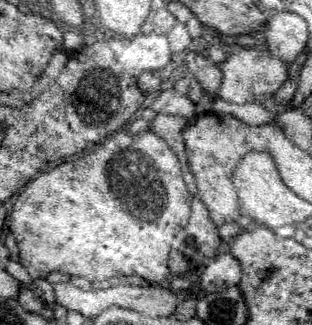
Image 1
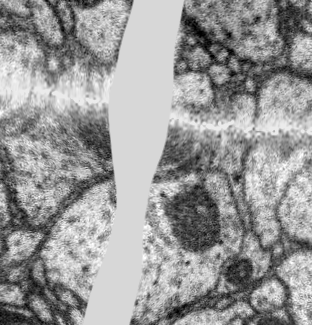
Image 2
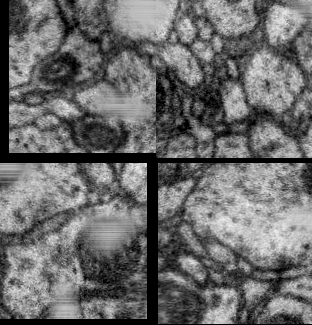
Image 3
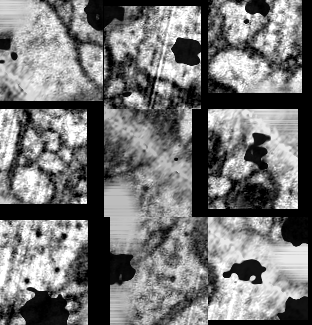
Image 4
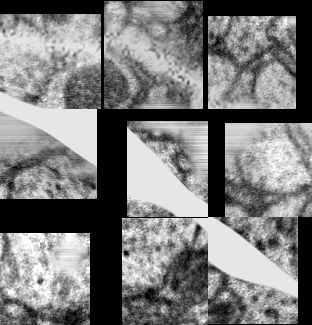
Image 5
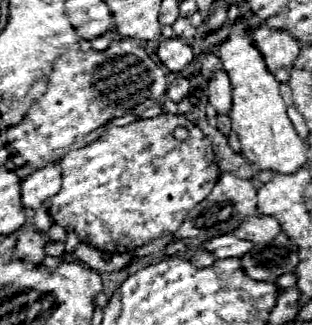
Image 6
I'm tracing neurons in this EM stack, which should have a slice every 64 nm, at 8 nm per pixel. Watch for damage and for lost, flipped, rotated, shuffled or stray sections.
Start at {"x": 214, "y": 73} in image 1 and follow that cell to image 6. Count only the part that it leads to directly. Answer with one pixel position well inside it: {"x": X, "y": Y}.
{"x": 220, "y": 89}

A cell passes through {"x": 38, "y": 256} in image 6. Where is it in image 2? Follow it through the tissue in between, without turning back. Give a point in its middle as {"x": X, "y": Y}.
{"x": 44, "y": 313}

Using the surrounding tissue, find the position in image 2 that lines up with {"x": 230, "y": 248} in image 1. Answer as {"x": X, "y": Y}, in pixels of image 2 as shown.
{"x": 275, "y": 273}

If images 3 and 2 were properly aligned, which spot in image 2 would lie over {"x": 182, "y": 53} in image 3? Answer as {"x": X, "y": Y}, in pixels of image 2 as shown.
{"x": 196, "y": 82}

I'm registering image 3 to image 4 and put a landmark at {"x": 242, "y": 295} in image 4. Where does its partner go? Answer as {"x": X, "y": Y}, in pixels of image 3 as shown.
{"x": 48, "y": 181}

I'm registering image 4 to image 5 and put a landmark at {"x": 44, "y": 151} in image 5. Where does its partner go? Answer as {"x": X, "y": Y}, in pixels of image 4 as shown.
{"x": 201, "y": 288}

